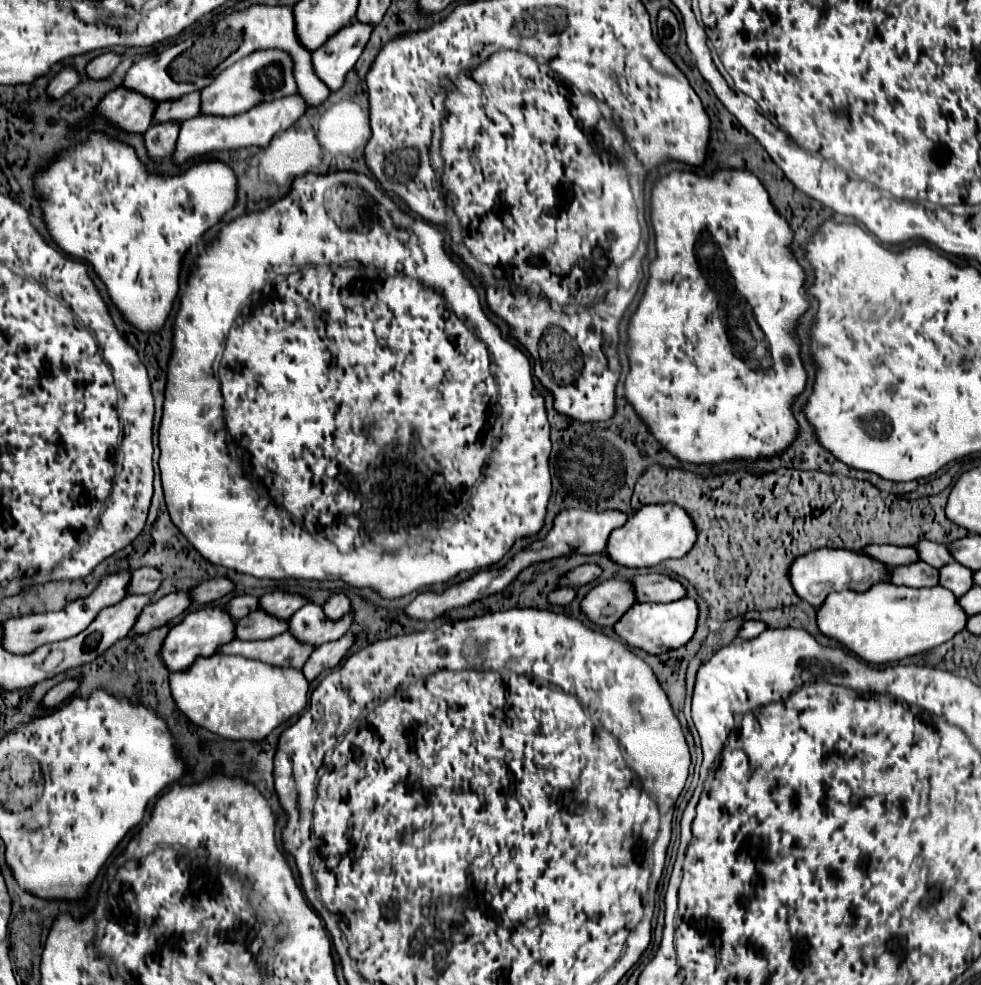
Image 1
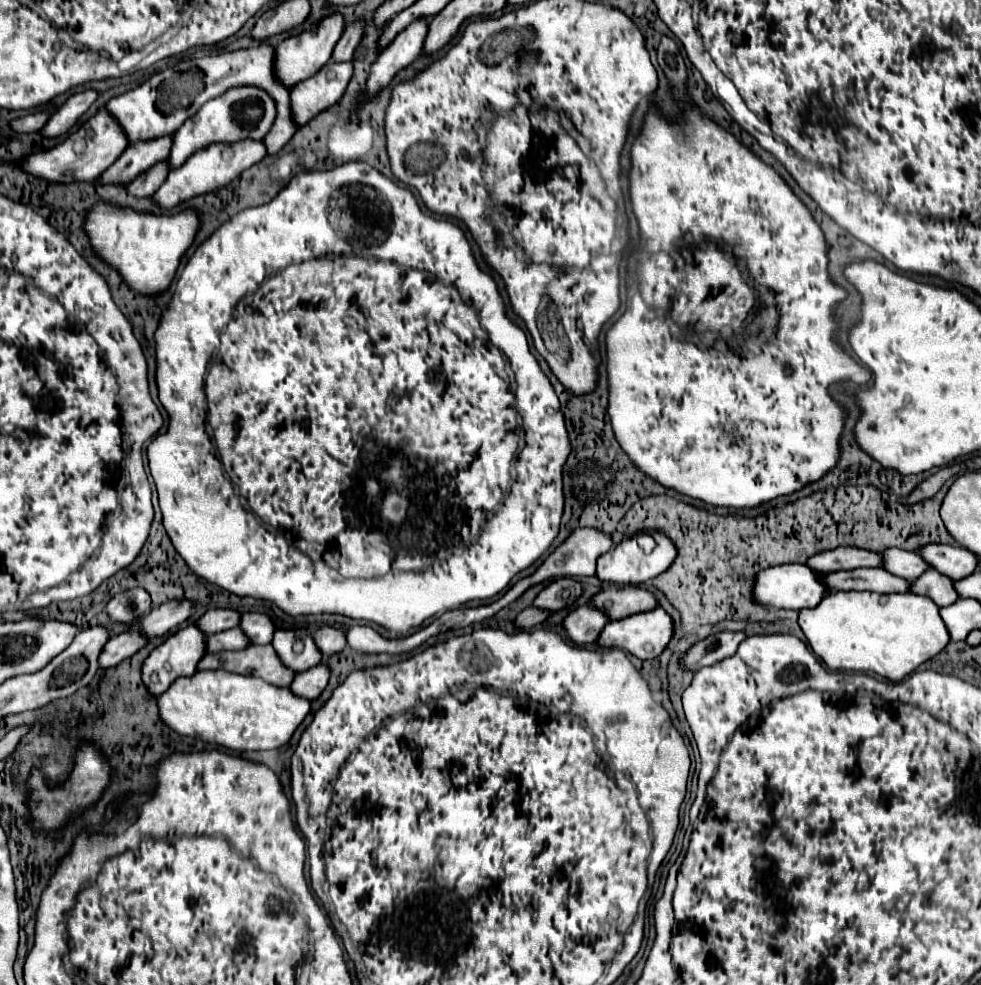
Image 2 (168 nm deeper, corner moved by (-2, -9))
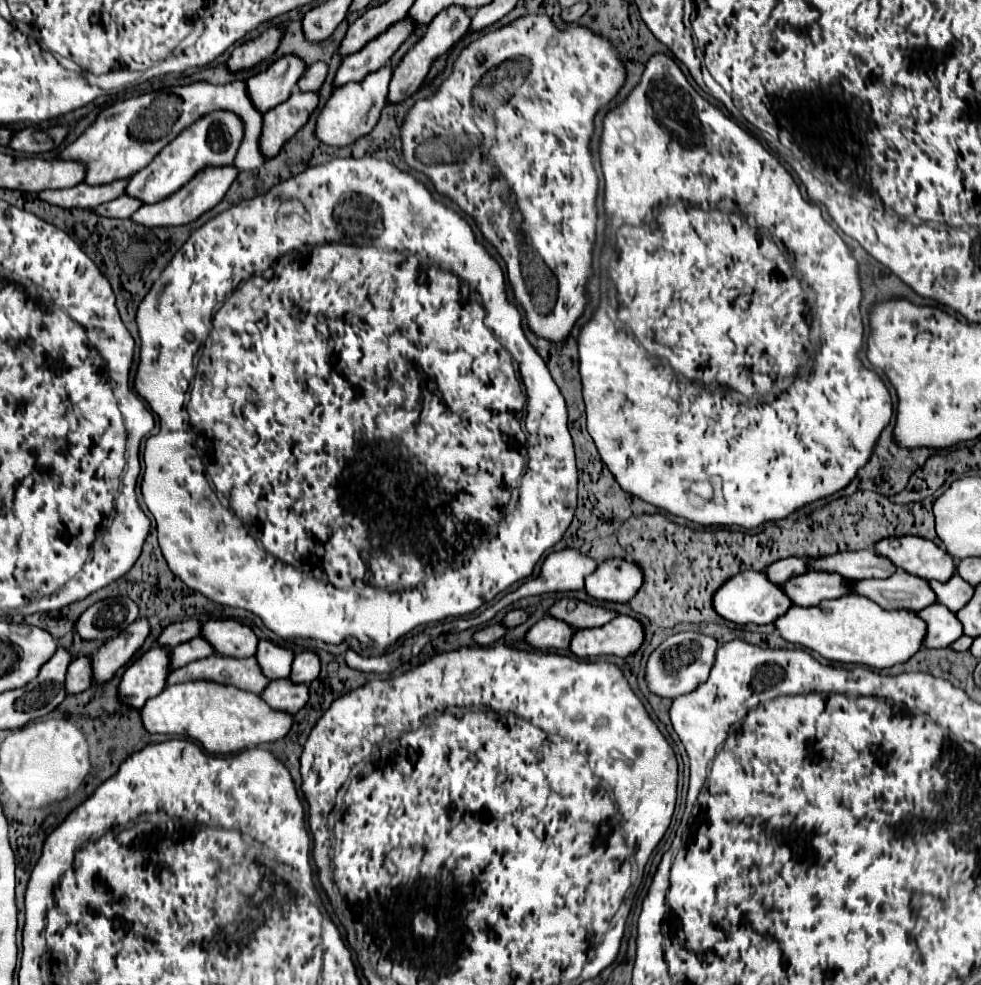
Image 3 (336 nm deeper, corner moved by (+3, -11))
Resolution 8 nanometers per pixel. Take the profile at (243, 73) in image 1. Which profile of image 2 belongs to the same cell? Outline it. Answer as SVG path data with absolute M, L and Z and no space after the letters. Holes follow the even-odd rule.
M242 85L228 89L228 93L222 93L222 97L214 97L202 105L202 109L190 117L190 121L182 123L182 129L174 135L174 145L170 151L170 167L182 165L194 151L204 149L210 143L222 141L232 143L246 137L262 139L270 131L270 125L274 125L276 117L276 105L274 99L264 89L254 89L252 85Z

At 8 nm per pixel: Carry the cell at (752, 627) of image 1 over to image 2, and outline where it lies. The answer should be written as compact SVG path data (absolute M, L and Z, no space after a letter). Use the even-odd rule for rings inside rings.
M724 631L724 633L716 633L716 635L710 635L708 639L704 641L698 641L688 653L686 657L682 659L684 667L690 667L690 669L702 669L706 665L712 665L716 661L722 661L730 655L736 653L738 645L746 639L746 633L744 631Z

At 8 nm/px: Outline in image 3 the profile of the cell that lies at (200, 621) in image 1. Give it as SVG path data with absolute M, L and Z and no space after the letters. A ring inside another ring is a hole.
M153 647L135 659L123 673L119 681L117 699L127 707L141 709L147 699L155 697L165 689L165 679L169 675L169 651Z

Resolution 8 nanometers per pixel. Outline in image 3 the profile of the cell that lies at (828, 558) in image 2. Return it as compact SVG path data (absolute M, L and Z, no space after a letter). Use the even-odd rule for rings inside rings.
M791 557L791 559L781 559L777 563L771 563L767 569L765 569L765 575L771 583L775 585L781 585L781 583L787 583L789 579L797 577L797 575L803 575L807 571L807 557Z

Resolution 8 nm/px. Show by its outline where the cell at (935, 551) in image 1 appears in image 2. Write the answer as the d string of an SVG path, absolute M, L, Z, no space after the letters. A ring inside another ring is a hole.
M894 547L886 549L882 555L884 555L884 569L908 581L914 581L914 577L920 577L930 567L926 565L926 561L922 561L922 557L916 551L904 551Z

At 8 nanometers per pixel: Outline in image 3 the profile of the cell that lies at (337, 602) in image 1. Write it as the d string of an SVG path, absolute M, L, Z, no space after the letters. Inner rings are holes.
M305 651L301 655L297 655L293 659L293 665L291 665L291 683L305 683L309 685L313 679L317 679L319 675L319 669L321 669L321 663L319 663L319 657L311 651Z

